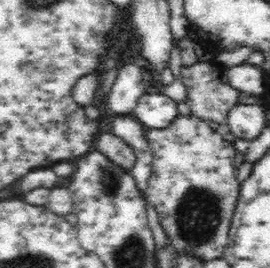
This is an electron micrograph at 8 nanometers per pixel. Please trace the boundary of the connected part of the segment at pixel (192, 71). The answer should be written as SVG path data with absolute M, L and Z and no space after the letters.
M197 62L181 69L182 82L187 87L186 104L191 115L203 121L219 124L223 131L228 125L229 110L243 95L231 87L226 74L214 64Z

